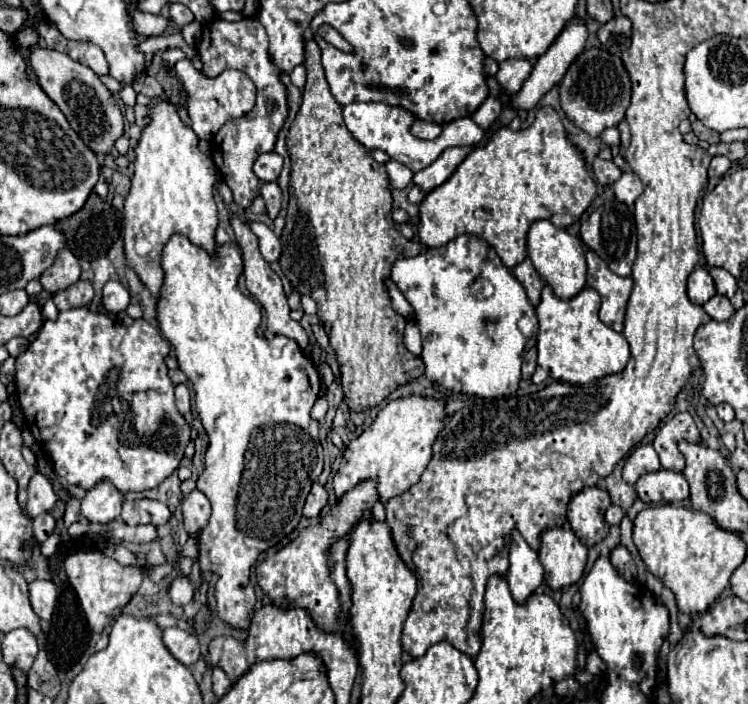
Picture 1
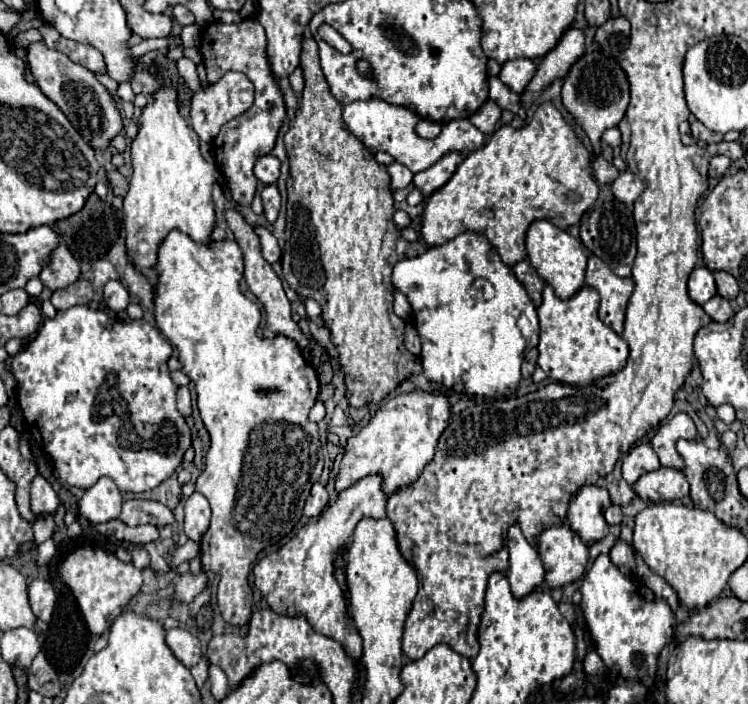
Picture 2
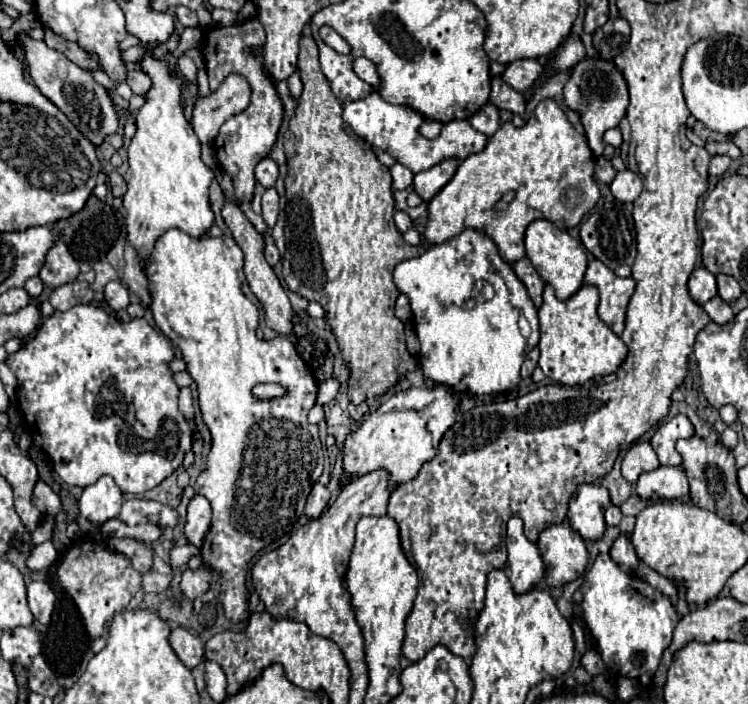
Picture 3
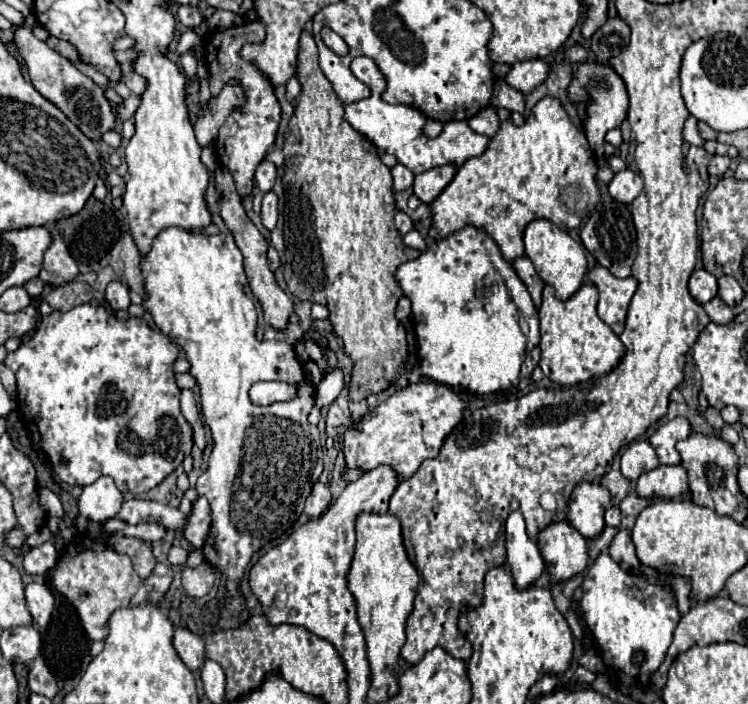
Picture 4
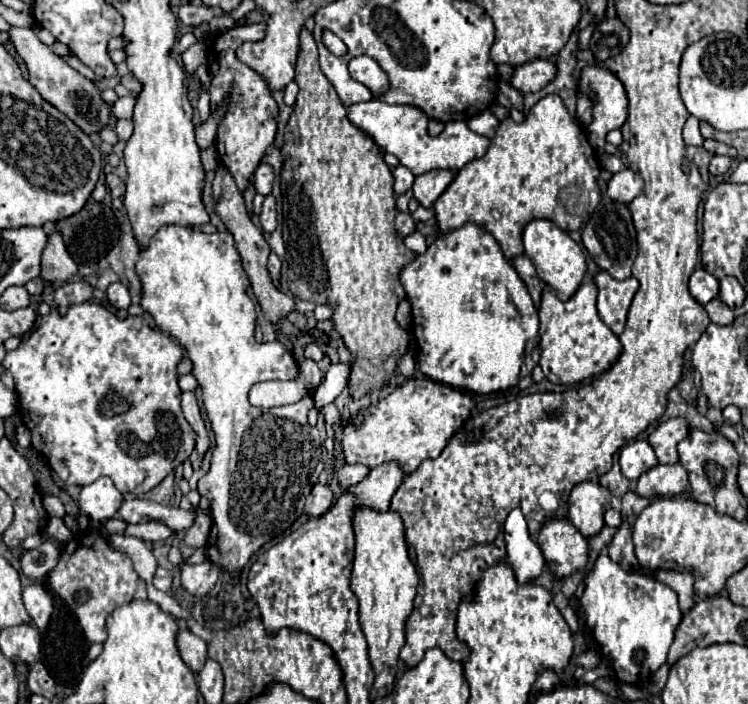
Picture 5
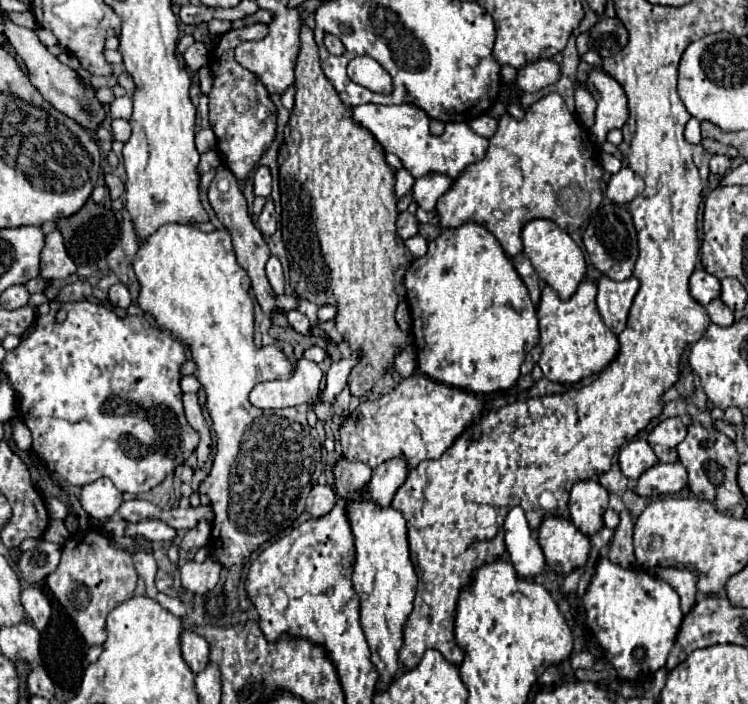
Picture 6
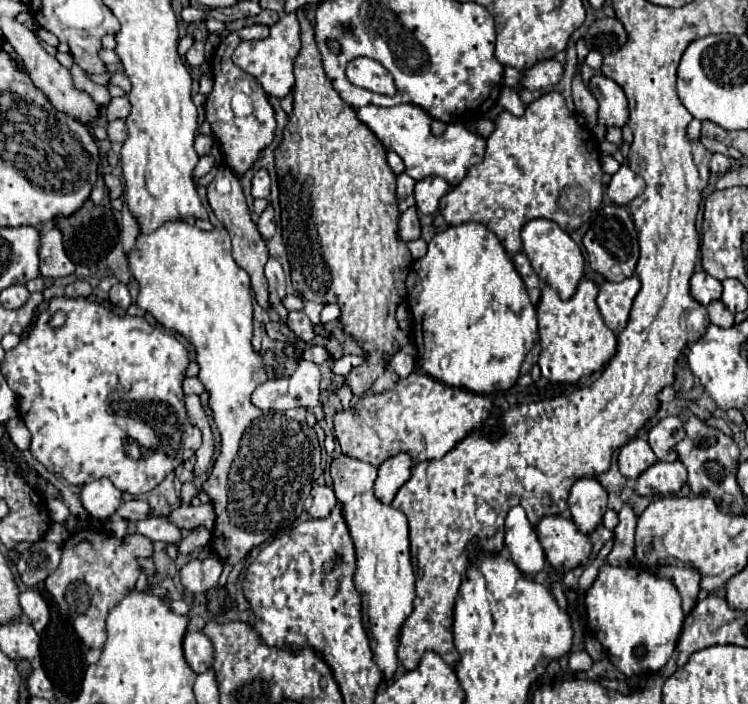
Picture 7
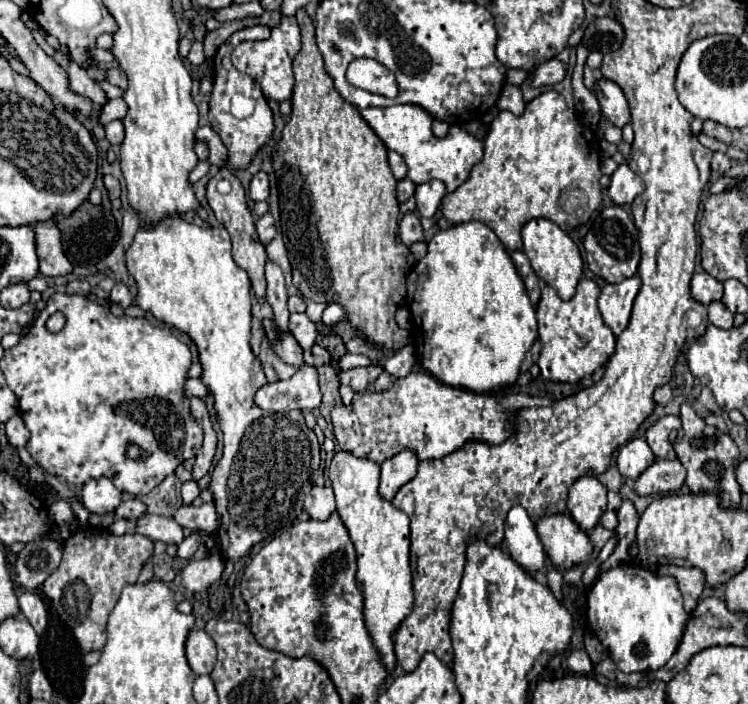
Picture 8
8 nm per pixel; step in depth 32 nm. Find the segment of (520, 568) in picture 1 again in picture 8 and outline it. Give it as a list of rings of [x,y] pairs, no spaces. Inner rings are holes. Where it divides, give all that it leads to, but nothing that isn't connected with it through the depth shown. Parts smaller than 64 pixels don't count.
[[[516,504],[506,518],[506,534],[504,534],[504,542],[506,548],[510,552],[510,556],[528,572],[540,570],[546,554],[544,548],[540,544],[540,538],[536,534],[536,526],[530,520],[528,512]]]

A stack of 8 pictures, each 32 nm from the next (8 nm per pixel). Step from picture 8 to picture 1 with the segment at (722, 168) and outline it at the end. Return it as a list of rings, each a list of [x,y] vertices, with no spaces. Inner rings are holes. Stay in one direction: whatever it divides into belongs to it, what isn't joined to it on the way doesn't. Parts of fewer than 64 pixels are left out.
[[[714,156],[710,162],[710,168],[708,168],[708,176],[722,178],[730,170],[730,166],[732,166],[732,162],[726,156]]]

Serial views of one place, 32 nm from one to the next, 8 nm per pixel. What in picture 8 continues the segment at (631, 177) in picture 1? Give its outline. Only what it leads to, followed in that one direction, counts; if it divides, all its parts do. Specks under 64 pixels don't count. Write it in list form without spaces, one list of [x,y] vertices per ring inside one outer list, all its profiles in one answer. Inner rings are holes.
[[[626,162],[618,166],[618,170],[610,176],[608,194],[616,204],[630,204],[644,190],[644,182],[638,174],[634,174]]]

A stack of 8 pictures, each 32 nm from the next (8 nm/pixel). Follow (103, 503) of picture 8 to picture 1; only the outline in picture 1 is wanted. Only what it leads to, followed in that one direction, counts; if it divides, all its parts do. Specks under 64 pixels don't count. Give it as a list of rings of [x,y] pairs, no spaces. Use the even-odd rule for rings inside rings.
[[[102,480],[86,492],[86,496],[80,502],[80,512],[90,522],[106,524],[120,516],[122,502],[124,498],[118,492],[118,488],[110,480]]]

